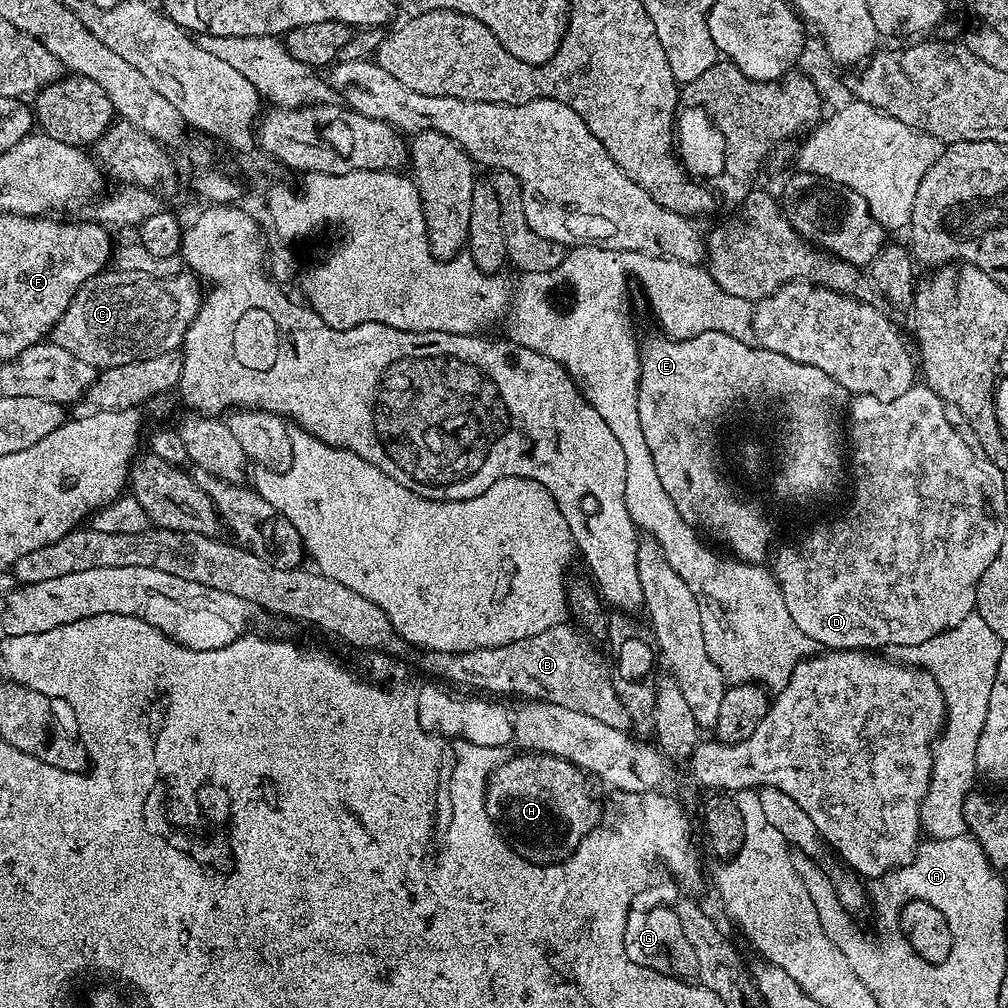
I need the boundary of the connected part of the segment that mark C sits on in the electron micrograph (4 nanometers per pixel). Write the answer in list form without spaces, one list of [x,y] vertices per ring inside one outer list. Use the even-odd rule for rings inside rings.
[[[105,270],[77,290],[70,306],[66,306],[66,314],[62,314],[53,326],[50,340],[98,370],[126,366],[126,362],[142,362],[142,358],[175,352],[183,345],[184,335],[198,314],[201,299],[201,281],[191,274],[154,278],[154,274],[142,274],[142,270]]]

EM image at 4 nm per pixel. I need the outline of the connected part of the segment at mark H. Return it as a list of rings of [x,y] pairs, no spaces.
[[[525,751],[524,756],[512,756],[495,765],[488,773],[488,782],[484,790],[484,804],[488,807],[488,815],[493,821],[502,823],[502,835],[513,848],[519,852],[523,860],[532,864],[555,864],[569,856],[601,823],[600,804],[588,793],[589,781],[585,773],[568,760],[557,756],[549,756],[547,752]]]

